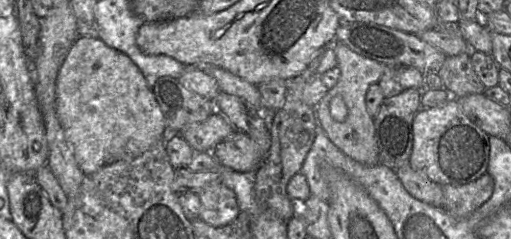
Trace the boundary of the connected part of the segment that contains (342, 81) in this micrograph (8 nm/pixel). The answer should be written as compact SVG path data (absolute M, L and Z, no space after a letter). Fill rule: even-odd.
M334 41L331 46L333 46L336 54L337 67L341 74L337 84L329 89L326 95L314 106L317 123L324 130L329 140L351 159L365 165L379 164L373 116L367 110L365 96L369 86L378 83L381 76L390 67L364 57L337 41ZM336 95L343 98L347 108L347 115L343 121L335 120L330 113L330 101Z

